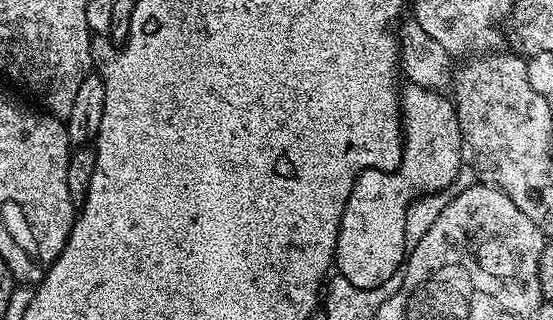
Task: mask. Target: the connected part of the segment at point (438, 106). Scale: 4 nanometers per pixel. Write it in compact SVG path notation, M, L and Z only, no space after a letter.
M416 84L403 87L400 92L402 110L402 161L392 172L381 172L369 168L354 179L354 188L350 191L344 214L340 218L340 230L336 238L334 264L337 275L348 278L357 288L378 288L384 282L395 279L396 273L403 267L408 255L408 237L406 234L406 212L410 201L431 192L449 189L450 184L463 171L464 151L458 139L458 109L453 99L431 88L421 88Z

